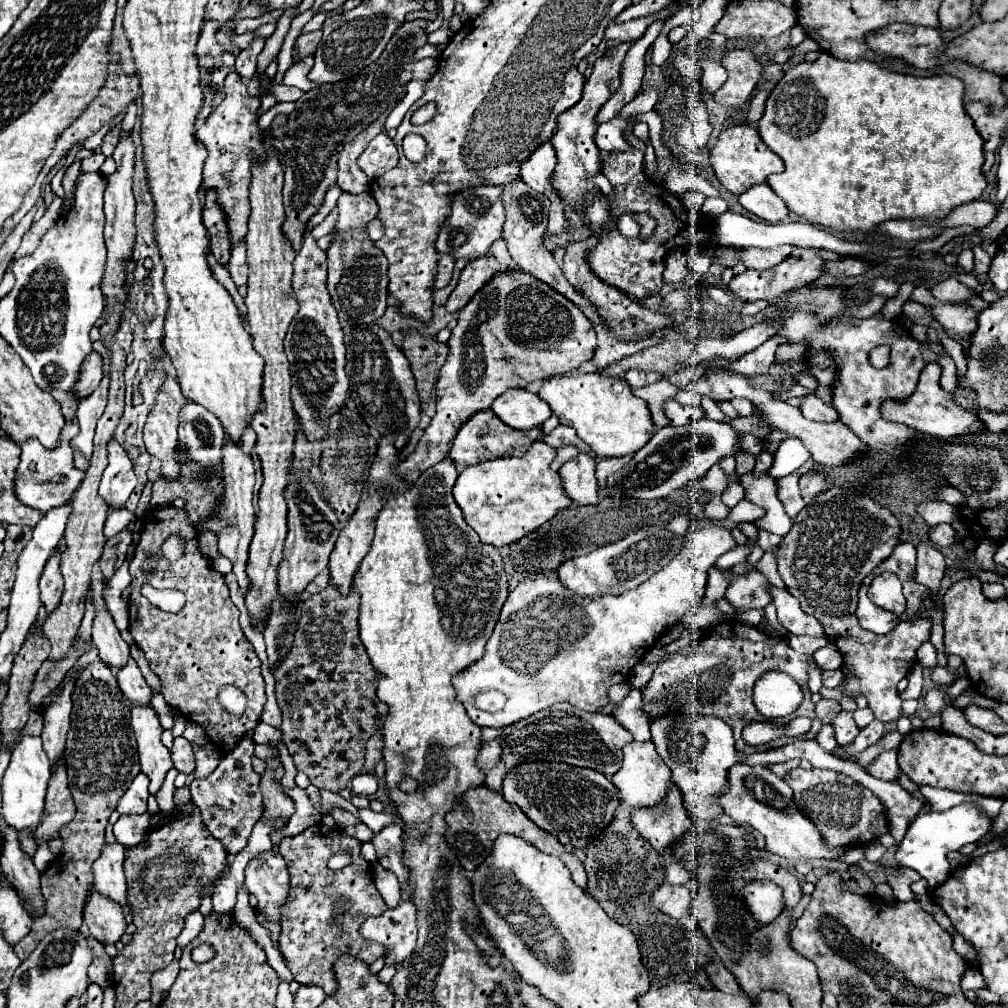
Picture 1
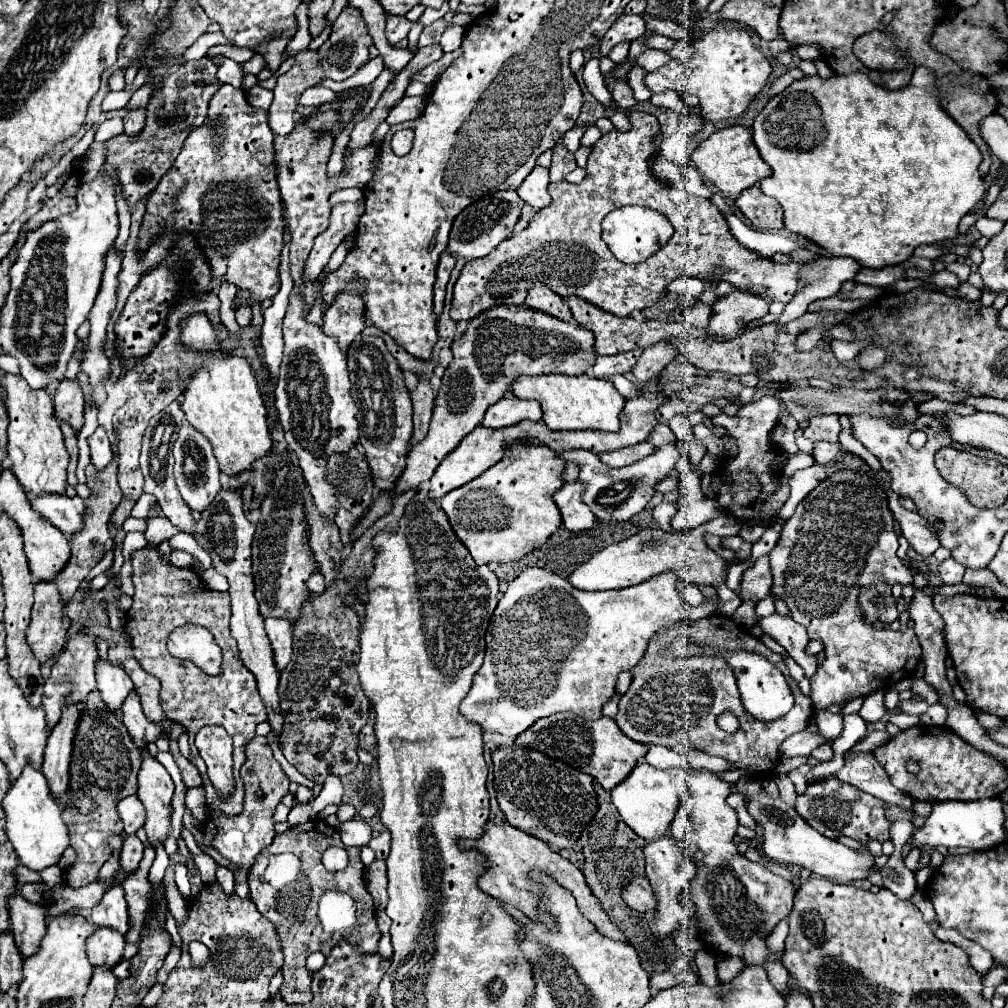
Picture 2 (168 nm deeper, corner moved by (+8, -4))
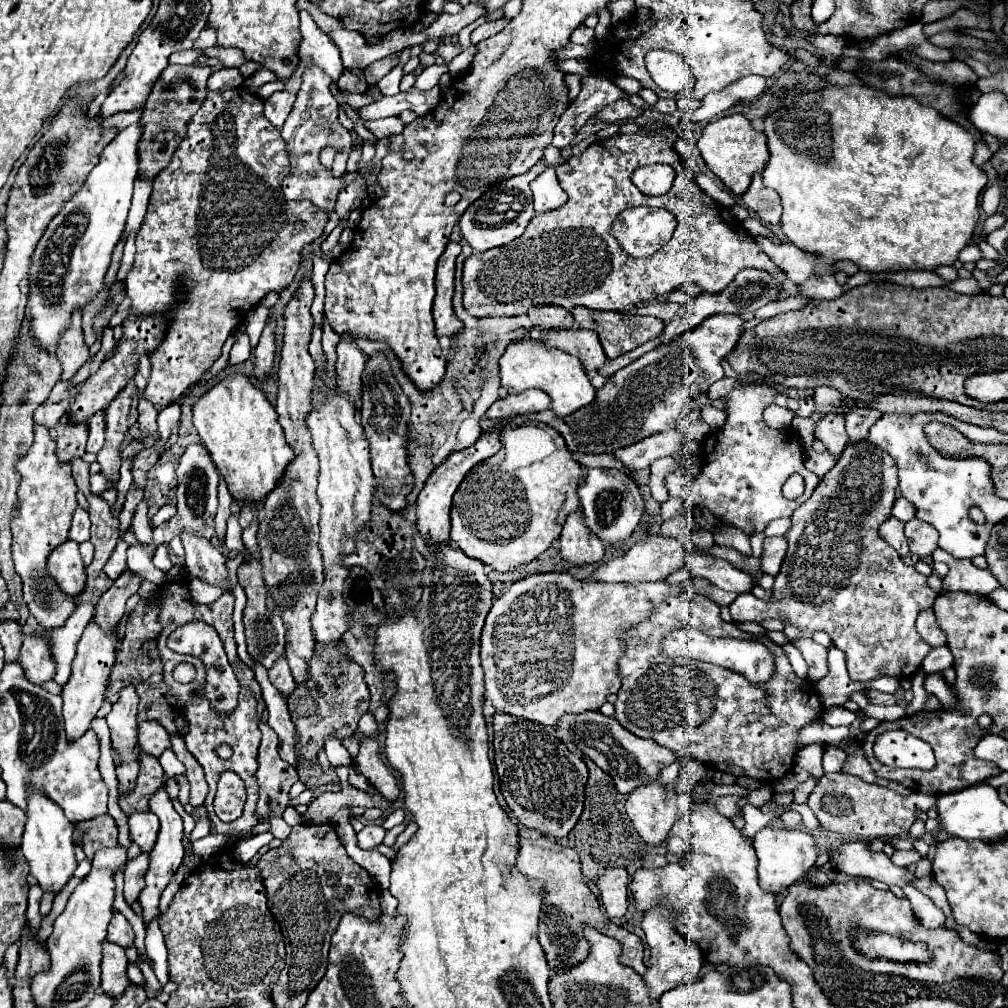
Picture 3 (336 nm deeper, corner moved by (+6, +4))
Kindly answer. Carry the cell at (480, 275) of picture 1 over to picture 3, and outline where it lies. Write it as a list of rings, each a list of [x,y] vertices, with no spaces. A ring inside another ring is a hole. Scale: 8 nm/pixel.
[[[649,122],[649,124],[641,126],[641,130],[635,132],[635,134],[617,134],[617,136],[611,136],[611,138],[605,138],[605,140],[597,140],[597,142],[593,142],[579,158],[571,156],[565,164],[557,166],[557,168],[555,168],[555,170],[557,170],[557,180],[559,180],[561,188],[567,192],[567,196],[569,196],[567,202],[565,202],[563,206],[555,208],[555,210],[537,214],[537,216],[529,222],[529,226],[525,228],[523,236],[515,238],[511,244],[497,246],[497,248],[493,248],[493,250],[485,250],[485,252],[481,252],[481,254],[471,254],[471,256],[465,260],[465,266],[463,266],[463,306],[465,306],[465,310],[467,310],[471,316],[475,316],[475,318],[483,318],[483,316],[517,316],[517,314],[525,314],[527,308],[533,306],[533,304],[557,304],[557,306],[563,306],[563,308],[567,308],[567,310],[571,310],[573,306],[587,306],[587,308],[593,308],[593,310],[617,310],[617,312],[623,312],[623,310],[625,310],[627,306],[631,306],[631,304],[657,300],[657,298],[661,298],[665,292],[673,292],[675,288],[679,288],[683,282],[695,282],[695,284],[699,284],[705,292],[721,292],[721,290],[727,288],[727,286],[735,280],[735,276],[737,276],[741,270],[745,270],[745,268],[763,270],[763,272],[771,274],[773,278],[785,280],[785,278],[787,278],[785,272],[783,272],[781,268],[777,268],[777,264],[773,264],[773,260],[771,260],[769,256],[765,256],[765,252],[763,252],[761,248],[757,248],[755,238],[753,238],[749,232],[745,232],[745,228],[741,228],[741,222],[733,218],[731,210],[725,208],[725,206],[721,206],[721,204],[715,202],[713,198],[709,198],[709,196],[695,184],[695,180],[691,178],[691,174],[685,170],[683,160],[679,158],[679,154],[677,154],[675,148],[673,148],[675,140],[677,140],[677,134],[675,134],[675,130],[673,130],[669,124]],[[649,164],[669,164],[669,166],[675,170],[675,182],[673,182],[673,186],[671,186],[671,190],[669,190],[667,194],[663,194],[663,196],[647,196],[647,194],[639,192],[639,188],[633,184],[631,174],[633,174],[637,168],[649,166]],[[643,204],[645,204],[645,206],[657,206],[657,208],[669,210],[669,212],[675,216],[675,220],[677,220],[677,228],[675,228],[673,238],[671,238],[661,250],[657,250],[651,258],[631,258],[629,254],[625,254],[625,252],[617,246],[617,240],[611,236],[611,222],[613,222],[613,218],[617,216],[617,212],[621,212],[621,210],[625,210],[625,208],[631,208],[631,206],[643,206]],[[485,264],[487,264],[487,290],[485,290],[485,288],[481,286],[481,282],[479,282],[479,276],[481,276]]]

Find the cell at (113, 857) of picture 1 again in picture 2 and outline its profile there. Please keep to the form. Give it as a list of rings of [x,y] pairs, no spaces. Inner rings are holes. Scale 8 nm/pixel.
[[[115,886],[103,894],[103,900],[91,910],[91,920],[97,928],[115,928],[115,932],[127,932],[127,902],[121,886]]]

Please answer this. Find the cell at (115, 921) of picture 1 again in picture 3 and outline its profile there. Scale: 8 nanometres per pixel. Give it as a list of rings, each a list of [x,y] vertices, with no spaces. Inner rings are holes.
[[[103,940],[101,944],[101,990],[111,996],[121,996],[121,992],[129,986],[127,980],[127,956],[119,944]]]

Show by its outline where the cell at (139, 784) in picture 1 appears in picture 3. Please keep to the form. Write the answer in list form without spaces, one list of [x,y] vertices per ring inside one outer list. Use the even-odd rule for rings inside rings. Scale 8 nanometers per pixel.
[[[133,812],[129,816],[129,832],[131,840],[139,844],[139,848],[145,848],[149,852],[153,848],[153,840],[157,838],[159,820],[153,812]]]

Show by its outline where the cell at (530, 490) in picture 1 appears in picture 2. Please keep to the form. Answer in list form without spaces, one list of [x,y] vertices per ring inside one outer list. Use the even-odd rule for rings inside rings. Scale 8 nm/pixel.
[[[517,446],[515,460],[503,456],[487,472],[441,498],[441,508],[463,546],[477,564],[507,564],[541,548],[561,526],[553,494],[565,484],[565,462],[547,446]]]

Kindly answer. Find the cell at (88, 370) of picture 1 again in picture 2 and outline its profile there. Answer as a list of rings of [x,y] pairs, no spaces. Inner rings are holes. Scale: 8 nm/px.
[[[63,380],[59,384],[57,394],[53,398],[53,408],[55,408],[55,416],[67,422],[75,430],[75,434],[79,434],[79,430],[83,428],[85,400],[77,380]]]

